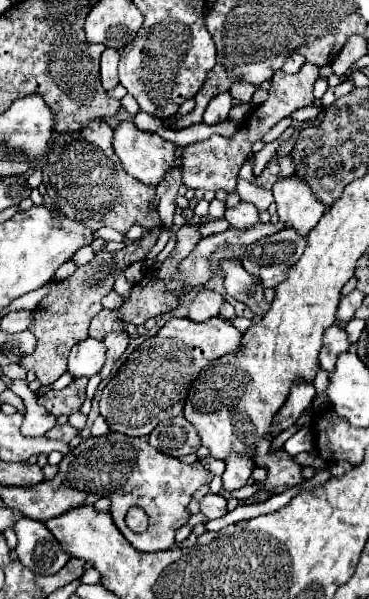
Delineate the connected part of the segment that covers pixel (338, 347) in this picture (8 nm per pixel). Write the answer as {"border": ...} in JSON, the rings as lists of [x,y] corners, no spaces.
{"border":[[[333,324],[331,328],[327,328],[325,336],[323,336],[323,346],[321,346],[321,352],[319,352],[321,368],[327,370],[327,372],[331,372],[331,368],[335,368],[337,354],[345,352],[349,348],[351,348],[351,342],[347,338],[345,328],[339,328],[337,324]]]}

